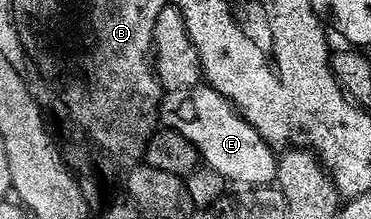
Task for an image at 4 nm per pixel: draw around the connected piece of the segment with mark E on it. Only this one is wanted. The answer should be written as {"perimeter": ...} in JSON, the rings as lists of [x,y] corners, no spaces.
{"perimeter":[[[207,83],[193,84],[191,88],[173,88],[163,93],[158,120],[161,125],[190,141],[196,151],[200,153],[203,163],[211,171],[217,172],[225,181],[233,180],[236,186],[268,186],[275,181],[278,156],[273,145],[268,144],[241,112],[229,102],[218,90],[214,90]]]}

